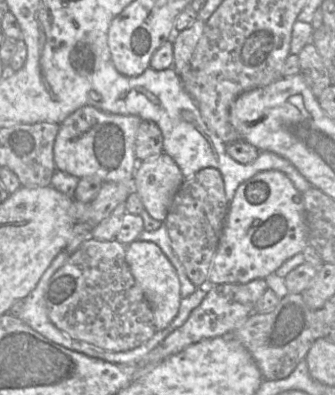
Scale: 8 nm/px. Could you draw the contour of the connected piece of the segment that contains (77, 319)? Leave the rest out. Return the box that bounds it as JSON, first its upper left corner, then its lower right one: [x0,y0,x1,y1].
[45,238,157,352]

